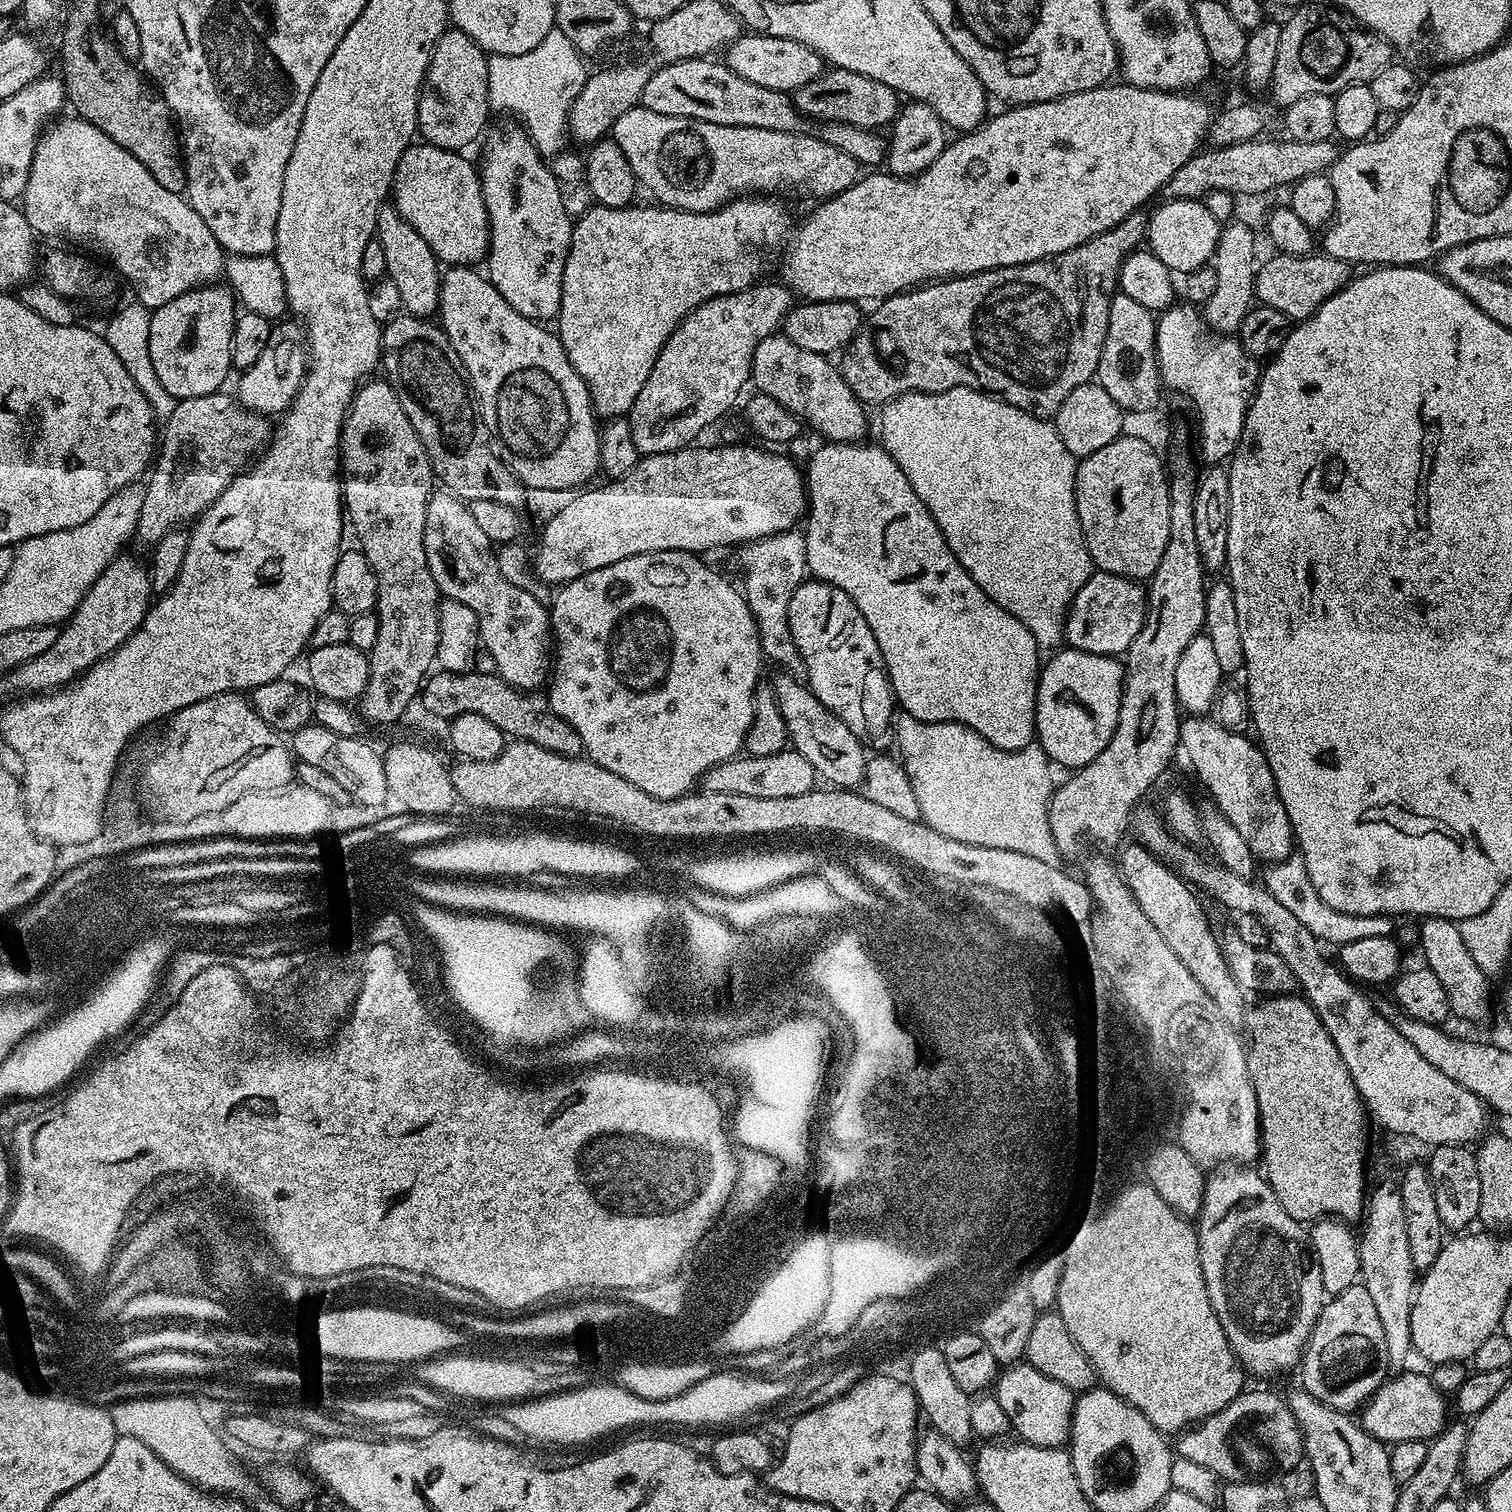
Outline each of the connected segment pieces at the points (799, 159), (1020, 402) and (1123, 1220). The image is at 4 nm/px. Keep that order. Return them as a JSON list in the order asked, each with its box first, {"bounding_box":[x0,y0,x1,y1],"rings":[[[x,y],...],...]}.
[{"bounding_box":[610,106,862,212],"rings":[[[637,106],[626,110],[614,122],[610,138],[626,154],[626,162],[634,170],[637,181],[657,196],[661,205],[681,208],[683,212],[714,212],[723,204],[745,194],[772,194],[775,188],[793,188],[796,192],[809,192],[819,198],[831,198],[846,191],[861,179],[862,166],[850,154],[819,140],[815,134],[758,130],[742,126],[718,126],[685,116],[667,116]]]},{"bounding_box":[842,211,1146,418],"rings":[[[1143,211],[1135,212],[1110,230],[1074,246],[1057,256],[1047,256],[1045,260],[1035,260],[1029,264],[1019,264],[1009,268],[995,268],[989,272],[975,272],[972,276],[958,276],[939,282],[928,282],[911,290],[889,296],[877,303],[872,317],[863,321],[862,327],[855,338],[849,342],[843,353],[842,371],[844,381],[854,390],[854,394],[865,405],[883,406],[895,396],[904,392],[945,392],[951,388],[973,388],[986,392],[990,396],[999,396],[1007,404],[1018,406],[1024,412],[1041,418],[1055,417],[1056,411],[1066,402],[1066,394],[1078,386],[1089,383],[1096,375],[1096,367],[1102,354],[1102,346],[1106,342],[1106,326],[1110,318],[1112,297],[1117,295],[1120,267],[1132,252],[1137,251],[1146,240],[1146,216]]]},{"bounding_box":[1054,1182,1246,1434],"rings":[[[1132,1182],[1125,1196],[1120,1196],[1117,1204],[1112,1204],[1112,1209],[1104,1212],[1101,1220],[1091,1220],[1087,1229],[1080,1231],[1080,1236],[1072,1240],[1072,1252],[1068,1252],[1068,1268],[1058,1282],[1058,1294],[1054,1305],[1055,1311],[1060,1313],[1062,1322],[1066,1322],[1066,1330],[1070,1330],[1074,1342],[1078,1342],[1078,1346],[1091,1362],[1099,1383],[1114,1394],[1118,1394],[1126,1402],[1130,1402],[1142,1414],[1146,1414],[1148,1421],[1165,1434],[1179,1433],[1206,1419],[1207,1416],[1212,1416],[1246,1388],[1246,1383],[1244,1384],[1246,1373],[1240,1367],[1240,1360],[1234,1354],[1222,1330],[1222,1322],[1218,1322],[1218,1314],[1214,1314],[1214,1306],[1208,1297],[1200,1265],[1200,1238],[1197,1229],[1193,1225],[1191,1228],[1188,1224],[1191,1223],[1180,1213],[1169,1212],[1167,1206],[1158,1203],[1150,1185],[1144,1188],[1138,1182]]]}]

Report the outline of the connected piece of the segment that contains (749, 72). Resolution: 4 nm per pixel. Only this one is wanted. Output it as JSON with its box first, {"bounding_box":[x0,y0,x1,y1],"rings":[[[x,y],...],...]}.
{"bounding_box":[726,34,826,94],"rings":[[[742,34],[728,45],[726,55],[728,68],[734,70],[734,74],[746,78],[746,82],[754,82],[754,86],[766,86],[766,90],[789,94],[806,86],[806,82],[814,82],[814,78],[818,78],[826,68],[824,57],[819,56],[810,46],[777,36]]]}

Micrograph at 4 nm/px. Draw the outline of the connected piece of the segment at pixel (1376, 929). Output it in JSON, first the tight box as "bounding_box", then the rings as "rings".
{"bounding_box":[1262,852,1391,948],"rings":[[[1293,852],[1286,859],[1269,865],[1265,871],[1267,872],[1262,877],[1262,882],[1267,891],[1273,894],[1283,907],[1289,909],[1300,924],[1306,926],[1322,944],[1333,944],[1339,948],[1346,942],[1354,942],[1355,939],[1386,936],[1391,933],[1391,921],[1387,917],[1342,914],[1341,911],[1334,910],[1332,906],[1322,902],[1322,898],[1309,880],[1309,875],[1306,874],[1305,860],[1298,852]]]}

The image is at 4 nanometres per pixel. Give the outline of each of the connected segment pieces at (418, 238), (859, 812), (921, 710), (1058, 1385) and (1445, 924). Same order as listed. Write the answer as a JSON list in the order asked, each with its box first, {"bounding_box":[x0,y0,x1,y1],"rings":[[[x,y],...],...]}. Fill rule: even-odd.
[{"bounding_box":[375,203,441,317],"rings":[[[384,203],[376,213],[375,239],[380,241],[382,254],[386,254],[387,275],[392,276],[392,284],[404,303],[403,311],[409,316],[431,317],[440,307],[441,265],[436,259],[434,250],[426,246],[426,238],[398,214],[391,203]],[[432,312],[432,313],[431,313]]]},{"bounding_box":[451,739,1094,922],"rings":[[[517,739],[505,743],[502,754],[498,758],[490,758],[490,762],[460,760],[457,765],[457,768],[451,769],[454,790],[457,797],[463,802],[465,800],[472,810],[484,810],[487,806],[493,805],[496,811],[509,814],[516,814],[523,808],[565,808],[568,812],[580,812],[579,814],[585,817],[591,817],[597,812],[606,812],[608,820],[617,820],[625,829],[633,828],[638,832],[637,834],[653,838],[677,836],[680,840],[688,840],[691,836],[696,840],[708,840],[711,836],[772,836],[775,832],[830,832],[833,837],[847,837],[858,845],[879,850],[913,869],[921,868],[932,876],[941,876],[944,880],[957,880],[960,884],[973,884],[978,890],[994,890],[1004,898],[1013,896],[1012,900],[1017,905],[1027,906],[1029,909],[1031,907],[1053,908],[1056,914],[1068,916],[1072,922],[1087,921],[1094,912],[1092,895],[1088,893],[1087,884],[1077,877],[1076,881],[1068,872],[1059,872],[1059,867],[1042,862],[1042,858],[1030,858],[1030,854],[1018,854],[1018,850],[998,850],[990,846],[974,846],[946,838],[944,834],[938,834],[938,830],[934,830],[929,824],[920,820],[902,818],[894,814],[894,810],[886,810],[886,806],[878,806],[878,802],[870,802],[870,798],[860,790],[817,786],[806,794],[798,794],[795,798],[746,798],[746,794],[718,794],[696,790],[689,795],[679,796],[677,800],[659,800],[646,794],[646,790],[638,790],[634,782],[626,782],[626,778],[618,778],[618,774],[610,774],[610,770],[598,766],[593,760],[580,756],[554,754],[534,742]]]},{"bounding_box":[804,442,1042,752],"rings":[[[835,442],[821,443],[821,448],[812,456],[808,468],[806,464],[806,491],[808,493],[808,507],[806,509],[806,531],[804,541],[806,542],[806,562],[808,572],[817,580],[825,580],[826,583],[834,585],[838,590],[850,594],[854,606],[866,618],[866,626],[874,634],[878,642],[878,650],[884,659],[884,669],[888,672],[888,683],[892,685],[894,700],[900,704],[905,713],[922,722],[954,722],[955,724],[965,724],[970,730],[982,734],[986,742],[998,746],[1007,752],[1017,752],[1033,743],[1036,740],[1036,681],[1040,678],[1042,667],[1042,649],[1036,643],[1034,634],[1014,618],[998,602],[994,602],[981,590],[978,582],[970,578],[970,574],[954,558],[954,550],[946,542],[938,522],[929,514],[928,507],[914,494],[914,486],[906,482],[906,474],[894,462],[894,458],[879,443],[857,442],[854,444],[837,444]]]},{"bounding_box":[994,1362,1076,1448],"rings":[[[1013,1362],[997,1375],[994,1395],[998,1406],[1006,1410],[1011,1431],[1018,1432],[1023,1443],[1043,1448],[1059,1448],[1069,1443],[1076,1396],[1062,1382],[1046,1378],[1042,1370],[1034,1370],[1027,1362]]]},{"bounding_box":[1419,916,1490,1020],"rings":[[[1429,916],[1419,925],[1419,950],[1424,951],[1423,963],[1434,970],[1438,982],[1442,982],[1442,990],[1448,995],[1448,1007],[1453,1017],[1460,1020],[1484,1020],[1488,1016],[1488,984],[1490,977],[1481,970],[1478,962],[1466,950],[1466,942],[1462,942],[1462,934],[1457,921]]]}]

